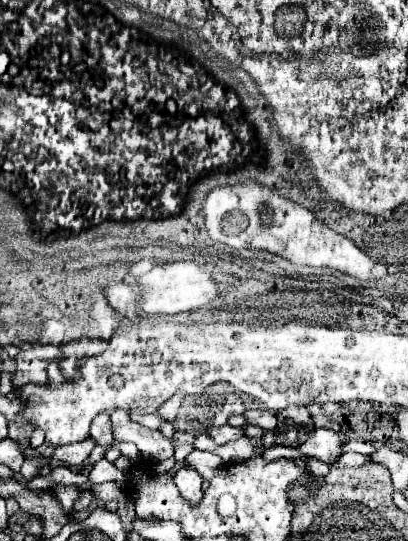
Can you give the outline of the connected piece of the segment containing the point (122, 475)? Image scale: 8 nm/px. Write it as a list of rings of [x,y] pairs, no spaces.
[[[102,458],[100,462],[96,462],[90,470],[88,470],[88,482],[96,484],[96,482],[118,482],[118,484],[128,484],[130,472],[128,470],[118,470],[112,462],[108,462],[106,458]]]

